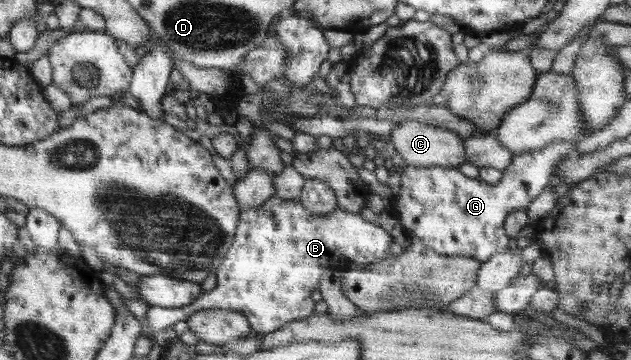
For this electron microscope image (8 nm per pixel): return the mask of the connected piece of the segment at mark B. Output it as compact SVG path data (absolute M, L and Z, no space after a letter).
M275 195L258 207L244 210L240 215L238 231L234 243L231 245L222 267L216 273L216 287L212 291L204 292L199 300L182 307L150 306L146 317L150 333L146 337L156 344L153 337L155 333L173 328L179 322L186 322L193 313L200 310L229 309L247 315L252 334L266 334L276 332L276 329L291 324L292 321L307 320L314 313L314 301L310 299L312 291L318 290L318 282L322 273L330 269L341 274L351 268L364 268L369 264L386 260L388 245L393 238L384 228L376 223L364 221L358 213L352 213L339 207L329 214L312 214L297 199L285 200Z

